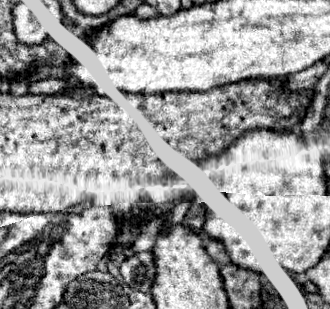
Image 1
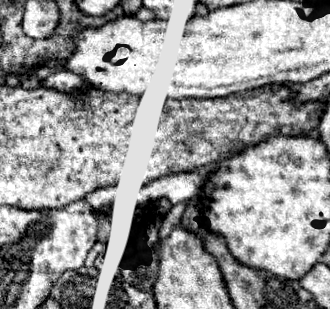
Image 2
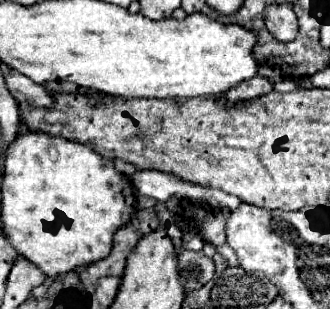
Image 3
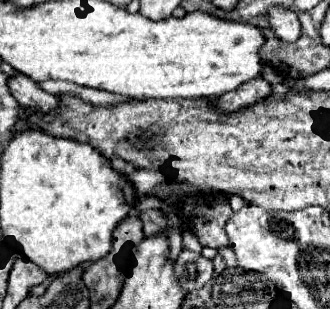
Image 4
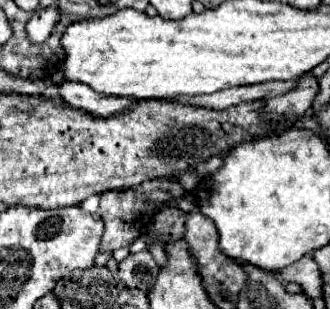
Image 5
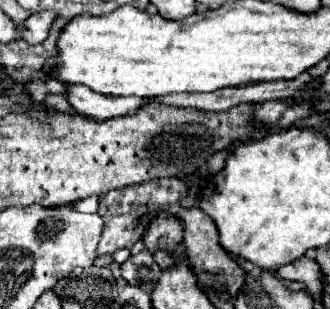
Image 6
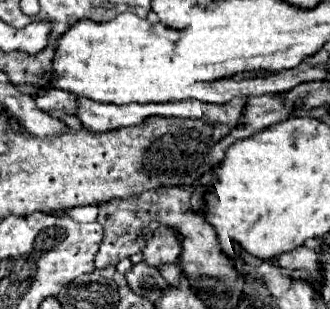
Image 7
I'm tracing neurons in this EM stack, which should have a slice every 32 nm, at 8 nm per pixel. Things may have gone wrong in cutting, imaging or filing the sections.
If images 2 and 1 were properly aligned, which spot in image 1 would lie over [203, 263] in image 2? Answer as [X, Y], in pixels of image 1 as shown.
[201, 263]

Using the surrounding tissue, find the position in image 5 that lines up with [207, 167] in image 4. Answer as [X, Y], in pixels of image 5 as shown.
[122, 167]

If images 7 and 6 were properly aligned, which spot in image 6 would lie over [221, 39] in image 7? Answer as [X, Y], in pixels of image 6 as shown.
[222, 48]

